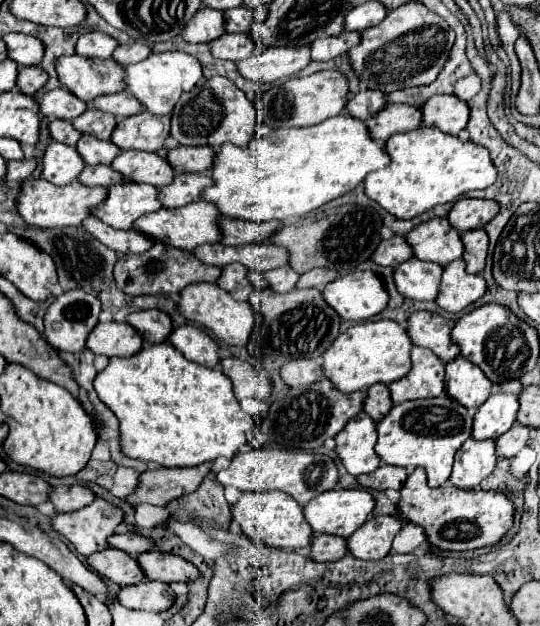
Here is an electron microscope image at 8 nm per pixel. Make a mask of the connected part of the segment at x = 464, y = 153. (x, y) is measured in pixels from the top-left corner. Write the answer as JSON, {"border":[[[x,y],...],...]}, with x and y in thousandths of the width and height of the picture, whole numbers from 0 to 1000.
{"border":[[[778,203],[763,212],[733,212],[715,225],[711,238],[722,248],[722,264],[681,276],[674,286],[674,308],[737,350],[763,350],[804,327],[841,321],[863,305],[900,302],[922,280],[896,235],[852,225],[841,216],[826,216],[800,203]]]}

